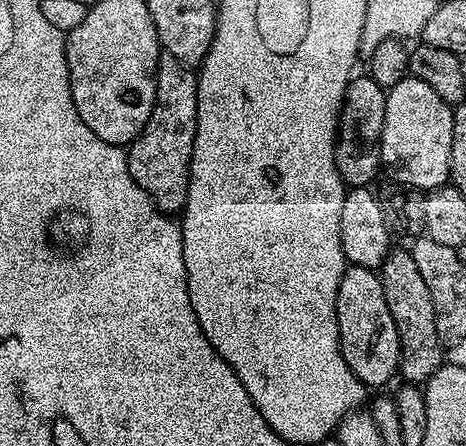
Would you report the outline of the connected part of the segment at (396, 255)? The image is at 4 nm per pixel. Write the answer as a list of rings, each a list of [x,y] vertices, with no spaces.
[[[392,249],[388,252],[380,268],[380,278],[384,285],[384,301],[388,301],[388,313],[392,313],[392,321],[396,321],[396,333],[400,337],[398,366],[401,378],[406,378],[403,380],[410,385],[425,385],[444,364],[444,344],[436,333],[436,309],[432,305],[432,293],[428,293],[428,285],[420,268],[406,249]]]

